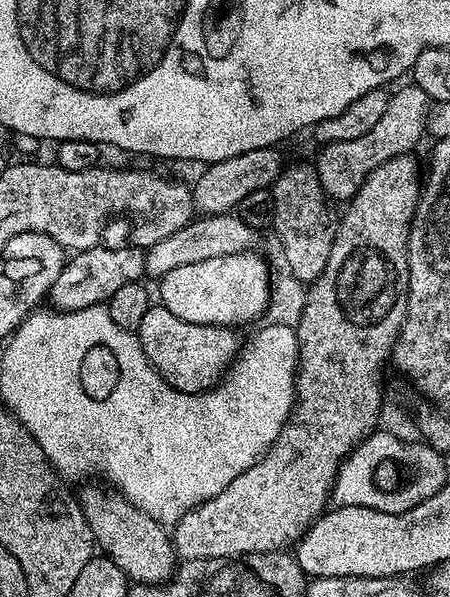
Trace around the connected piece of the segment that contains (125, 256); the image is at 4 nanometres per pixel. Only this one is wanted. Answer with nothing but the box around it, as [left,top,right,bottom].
[48,245,146,311]

